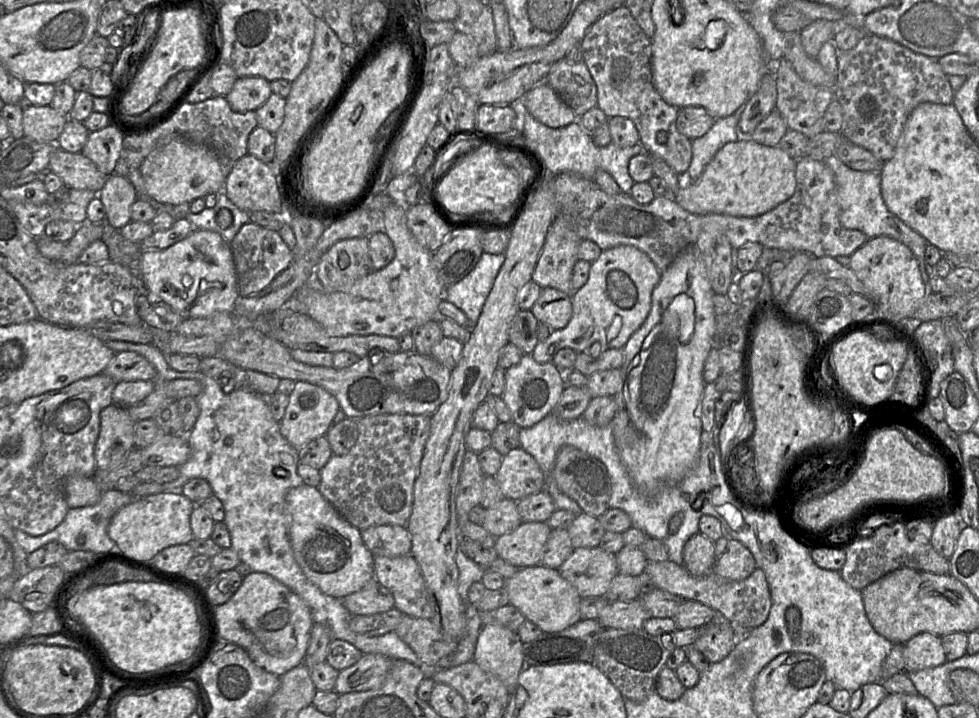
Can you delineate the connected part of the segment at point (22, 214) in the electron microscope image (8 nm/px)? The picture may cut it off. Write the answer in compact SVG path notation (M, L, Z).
M64 185L62 189L58 190L56 193L49 194L47 200L41 205L34 205L15 199L9 199L7 203L24 229L31 236L39 238L43 236L47 224L52 221L72 221L78 225L87 222L87 206L94 197L98 196L98 194L99 193L92 190L77 190Z

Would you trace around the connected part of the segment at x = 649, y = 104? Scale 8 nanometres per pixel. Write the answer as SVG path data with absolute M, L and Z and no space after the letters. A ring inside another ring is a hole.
M620 5L606 12L587 31L582 42L582 61L587 65L597 87L597 107L609 118L621 116L631 119L640 136L640 144L649 155L664 160L678 175L685 175L692 160L692 140L681 134L676 127L680 108L666 103L652 82L652 44L631 12Z

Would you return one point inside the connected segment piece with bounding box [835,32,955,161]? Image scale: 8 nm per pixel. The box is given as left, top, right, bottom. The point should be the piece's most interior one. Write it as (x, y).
(879, 82)

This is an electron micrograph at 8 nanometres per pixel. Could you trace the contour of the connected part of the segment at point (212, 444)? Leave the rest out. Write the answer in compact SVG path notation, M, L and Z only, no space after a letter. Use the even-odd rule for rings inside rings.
M126 341L104 342L113 352L133 351L144 356L156 369L156 378L163 381L174 379L195 379L202 385L202 391L195 399L199 405L199 416L187 434L191 449L188 460L179 466L177 479L161 484L163 491L180 491L192 478L205 479L212 493L224 506L224 520L230 537L231 547L254 572L271 575L296 593L308 606L313 623L329 626L334 639L344 640L355 646L362 654L382 654L392 659L402 659L418 667L425 678L432 678L438 670L424 664L414 651L400 639L395 631L369 637L350 629L353 616L341 599L323 593L308 580L298 565L289 538L290 518L286 506L286 494L303 484L297 474L300 462L298 450L280 433L269 404L257 393L234 389L225 391L221 385L200 371L179 372L171 368L166 355L152 344Z

